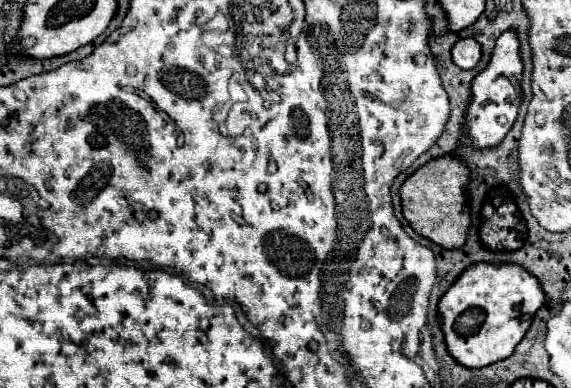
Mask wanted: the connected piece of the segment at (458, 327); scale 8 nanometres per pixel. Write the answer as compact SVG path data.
M471 265L441 297L439 317L449 355L467 369L487 367L507 359L529 329L529 317L545 303L539 281L519 265Z

